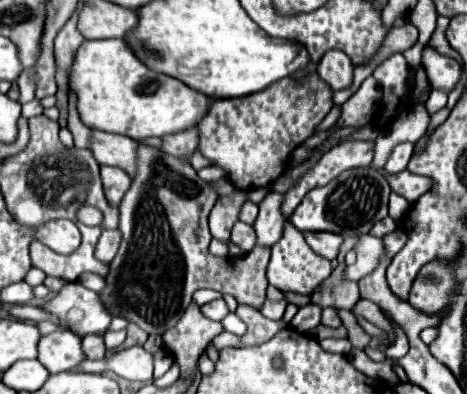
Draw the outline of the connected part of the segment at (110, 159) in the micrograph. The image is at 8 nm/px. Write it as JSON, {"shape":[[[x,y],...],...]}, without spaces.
{"shape":[[[92,130],[90,152],[98,164],[120,166],[128,174],[134,172],[134,148],[138,142],[120,134],[108,134],[102,130]]]}

